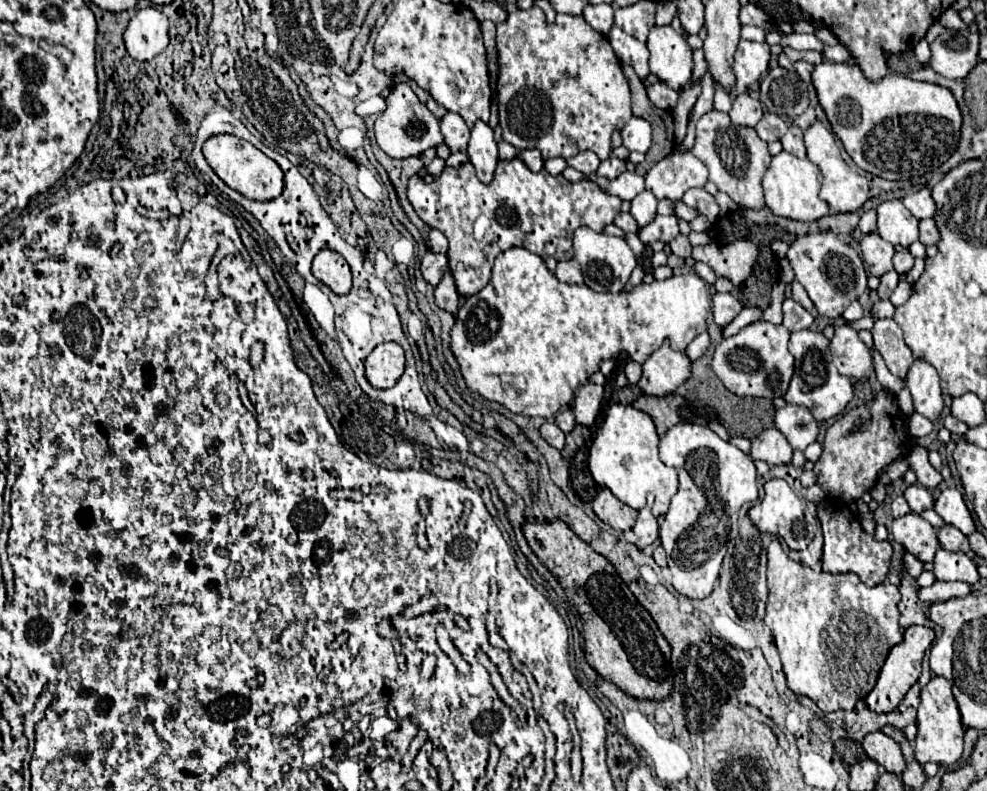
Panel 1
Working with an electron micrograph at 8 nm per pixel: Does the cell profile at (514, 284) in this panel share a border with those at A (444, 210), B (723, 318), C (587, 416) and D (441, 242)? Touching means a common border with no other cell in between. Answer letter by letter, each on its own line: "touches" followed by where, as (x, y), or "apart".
A: touches (494, 261)
B: touches (711, 303)
C: touches (579, 387)
D: apart

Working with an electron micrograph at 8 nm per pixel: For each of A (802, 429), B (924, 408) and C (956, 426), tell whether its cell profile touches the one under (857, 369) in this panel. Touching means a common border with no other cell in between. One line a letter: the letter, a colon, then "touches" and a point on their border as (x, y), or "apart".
A: apart
B: apart
C: apart

